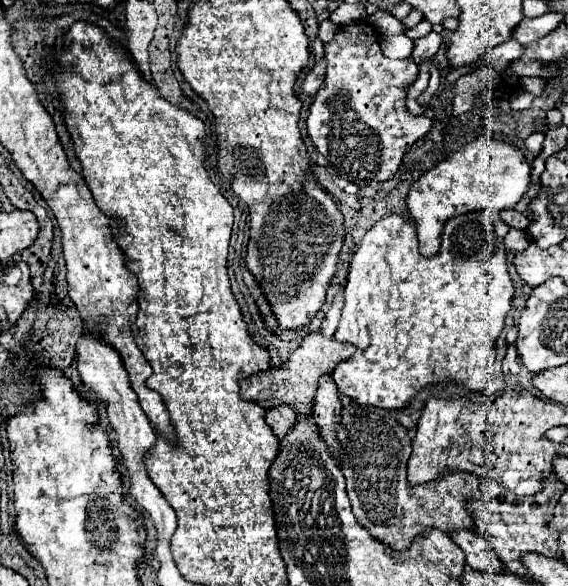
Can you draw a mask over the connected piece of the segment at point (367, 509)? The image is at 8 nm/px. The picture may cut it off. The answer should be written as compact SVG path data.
M346 397L336 437L340 443L340 469L346 479L354 517L372 537L378 537L378 541L392 549L406 549L410 541L428 527L436 527L444 533L474 527L466 511L466 501L480 499L478 477L466 471L454 471L426 485L412 487L406 467L412 453L410 435L396 419L384 417L376 413L374 407L362 407Z

